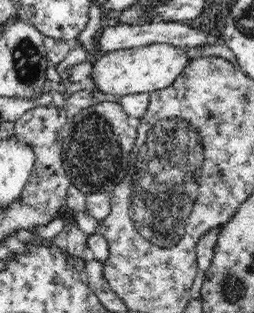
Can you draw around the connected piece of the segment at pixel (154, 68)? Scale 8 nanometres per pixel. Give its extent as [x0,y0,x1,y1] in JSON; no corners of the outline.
[89,43,190,97]

